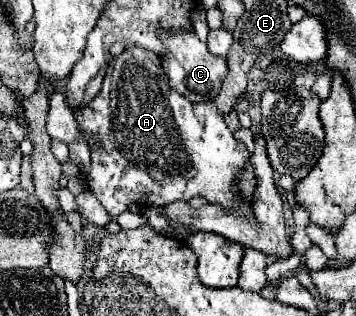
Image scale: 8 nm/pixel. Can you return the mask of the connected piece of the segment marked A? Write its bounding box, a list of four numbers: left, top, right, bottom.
[75,47,251,217]

